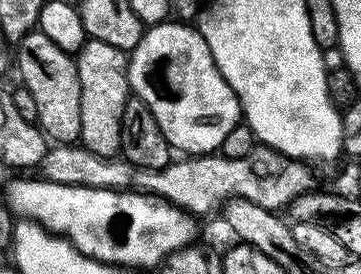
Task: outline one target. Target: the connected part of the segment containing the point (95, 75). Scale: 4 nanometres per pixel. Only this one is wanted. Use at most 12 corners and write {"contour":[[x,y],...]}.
{"contour":[[89,39],[75,60],[80,144],[121,153],[126,54]]}

